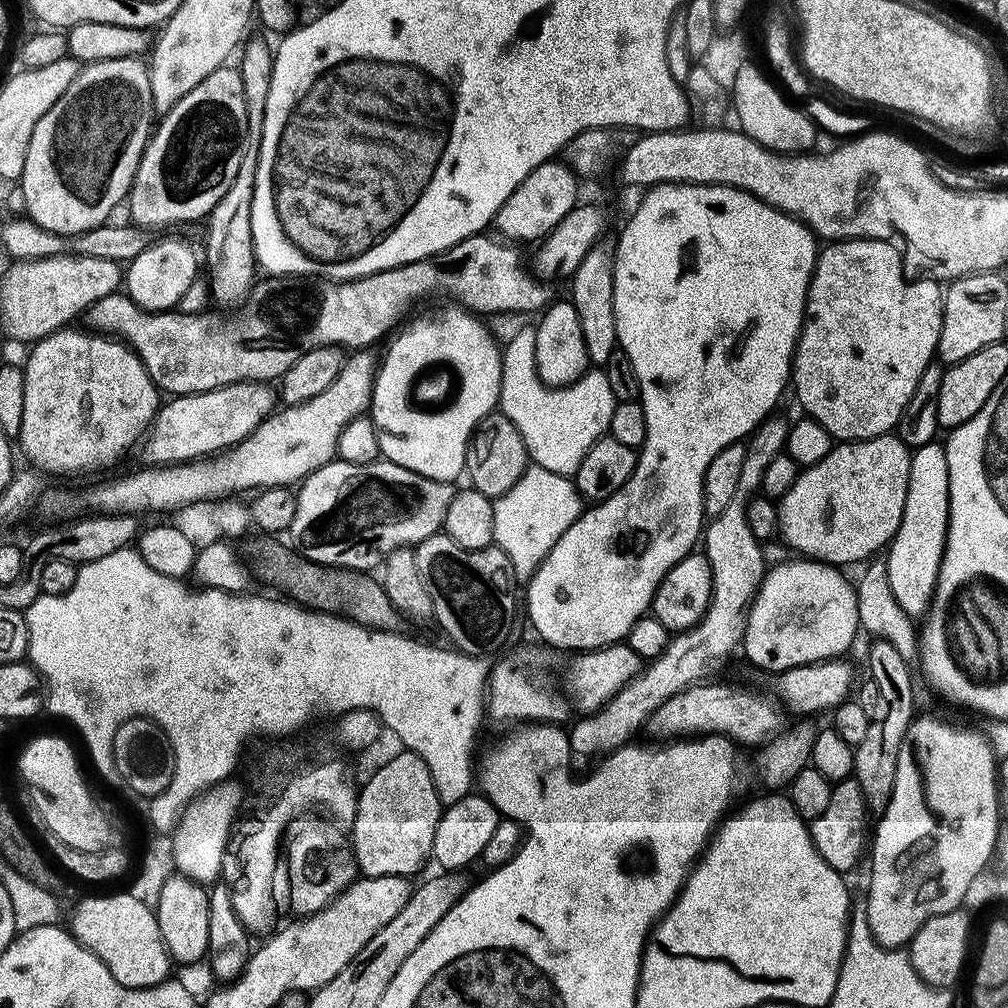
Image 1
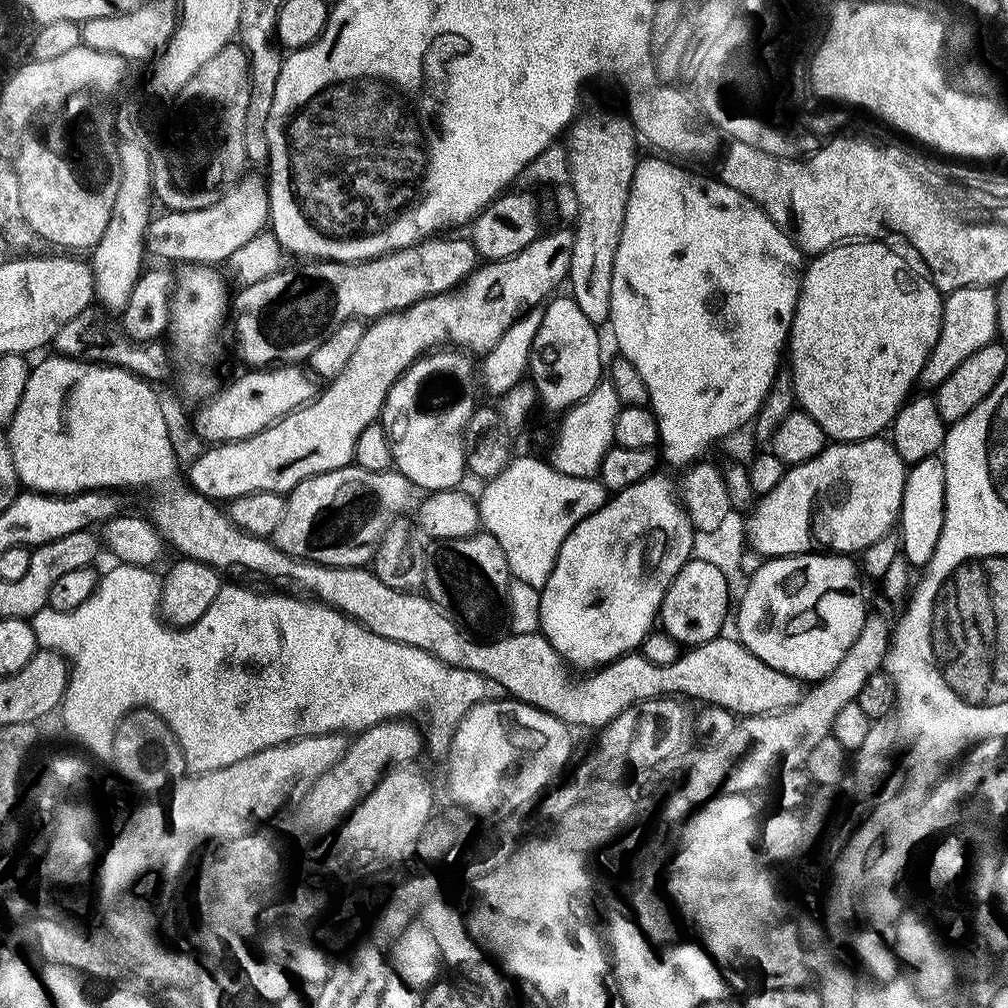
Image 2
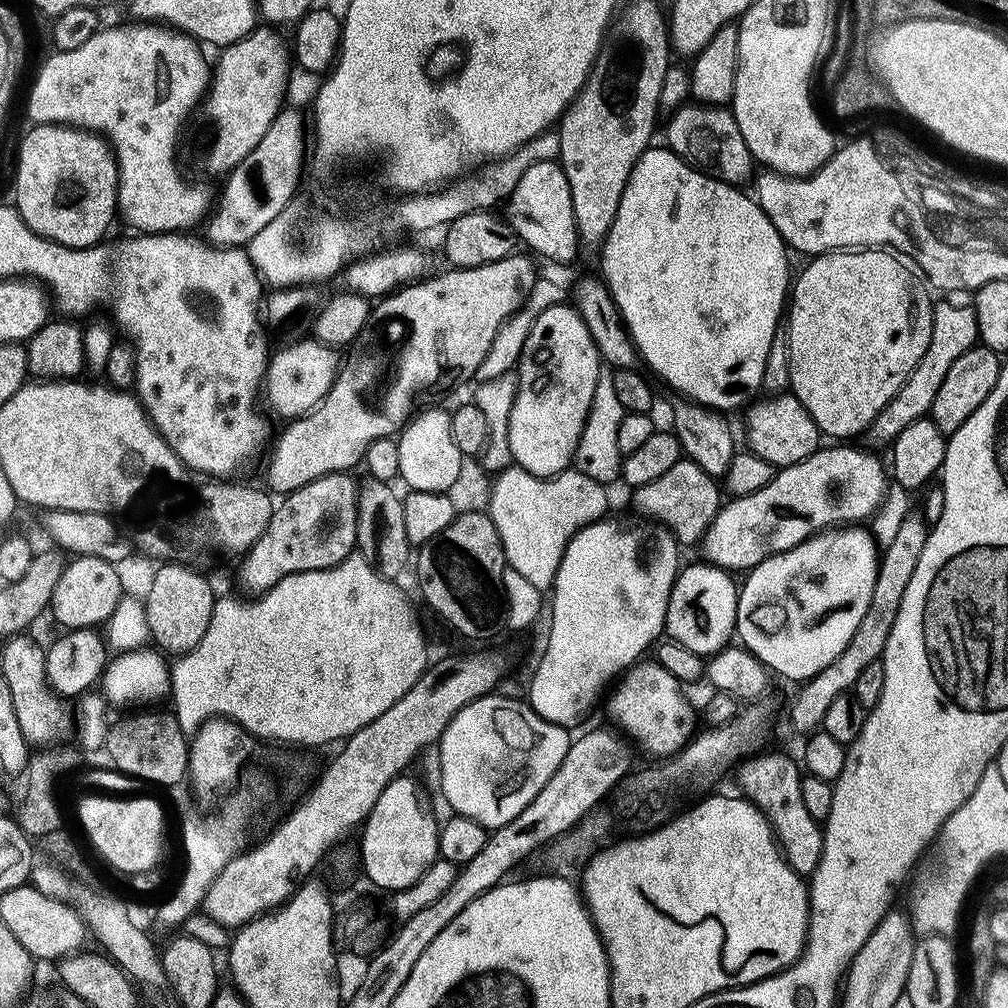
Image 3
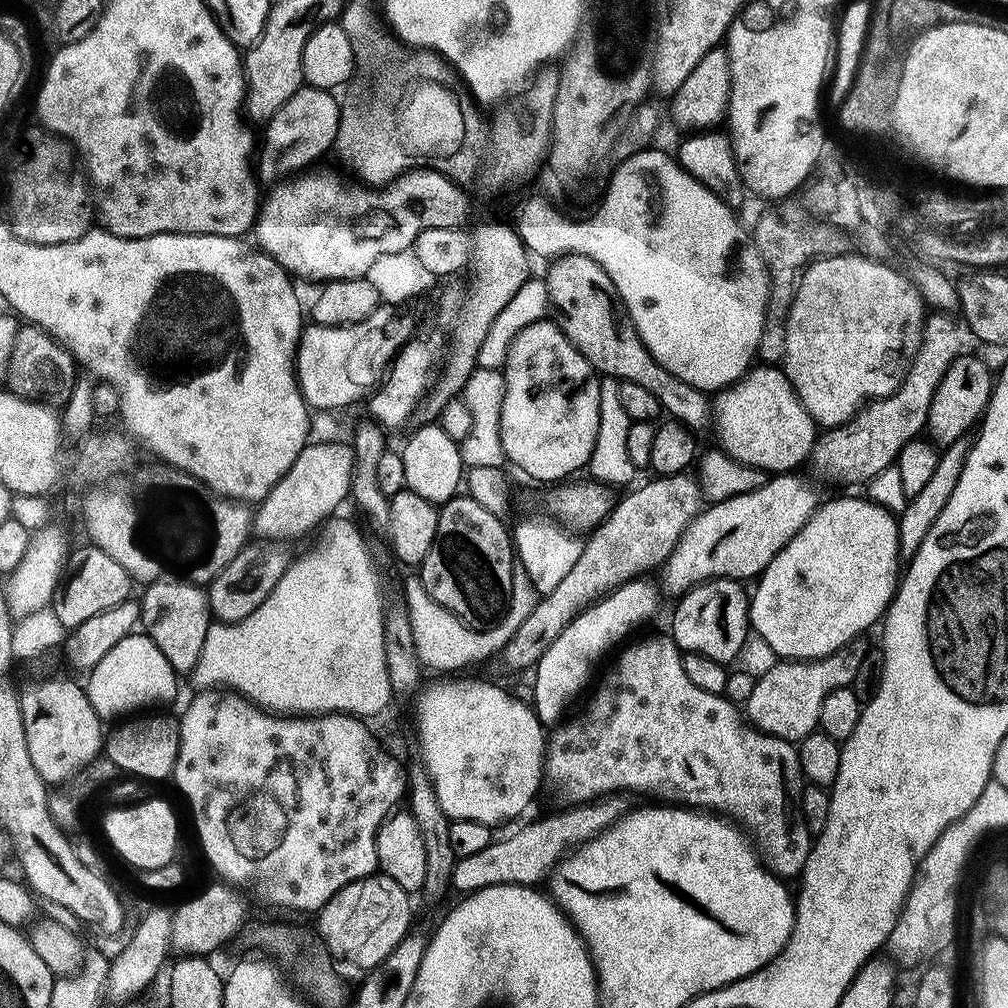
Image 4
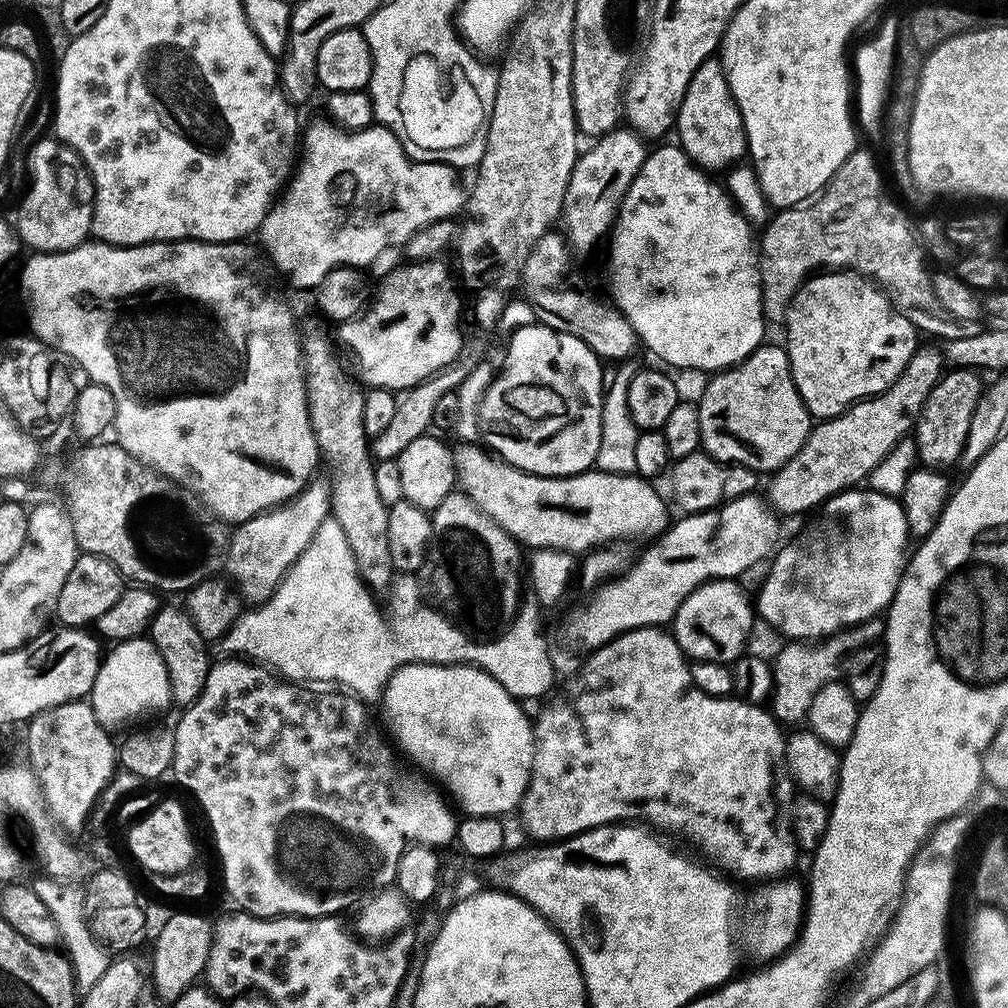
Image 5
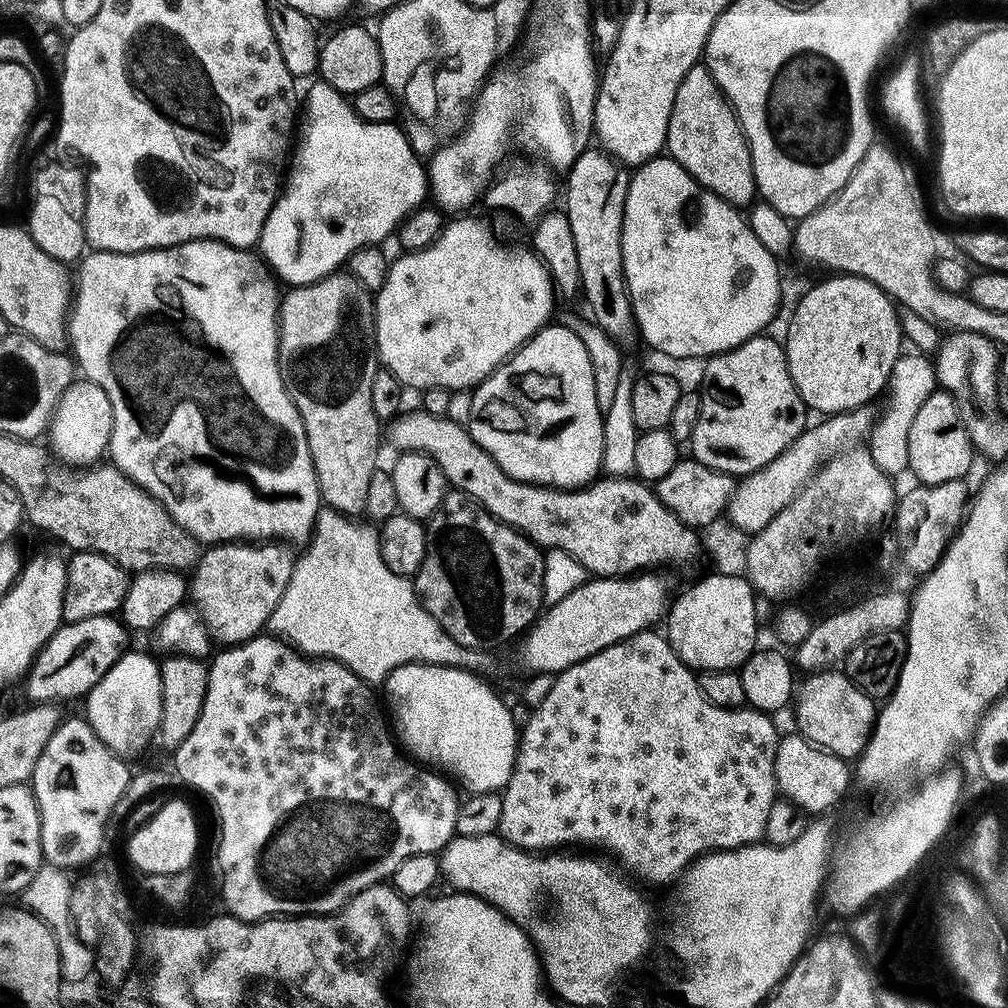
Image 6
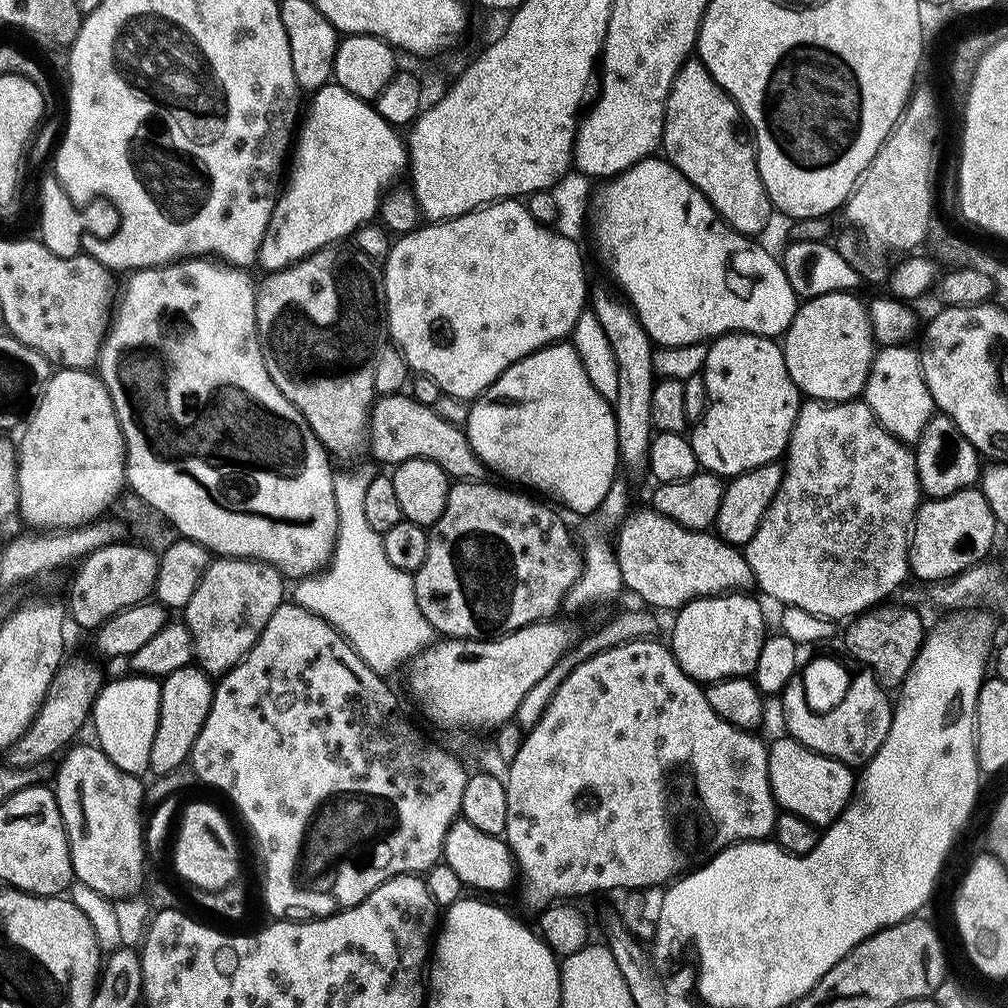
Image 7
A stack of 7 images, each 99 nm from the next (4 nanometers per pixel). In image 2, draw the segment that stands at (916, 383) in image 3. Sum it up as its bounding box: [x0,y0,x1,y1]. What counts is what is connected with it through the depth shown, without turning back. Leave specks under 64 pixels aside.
[919,286,998,390]

